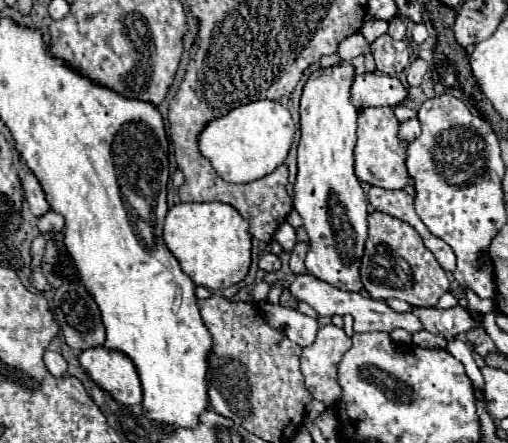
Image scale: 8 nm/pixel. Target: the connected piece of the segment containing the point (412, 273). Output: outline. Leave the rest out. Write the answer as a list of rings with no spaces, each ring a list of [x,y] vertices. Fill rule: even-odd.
[[[382,212],[368,216],[368,240],[360,264],[360,280],[364,290],[376,300],[398,298],[410,306],[426,308],[434,306],[438,298],[450,290],[444,268],[436,262],[432,252],[424,248],[418,232],[410,224]]]

